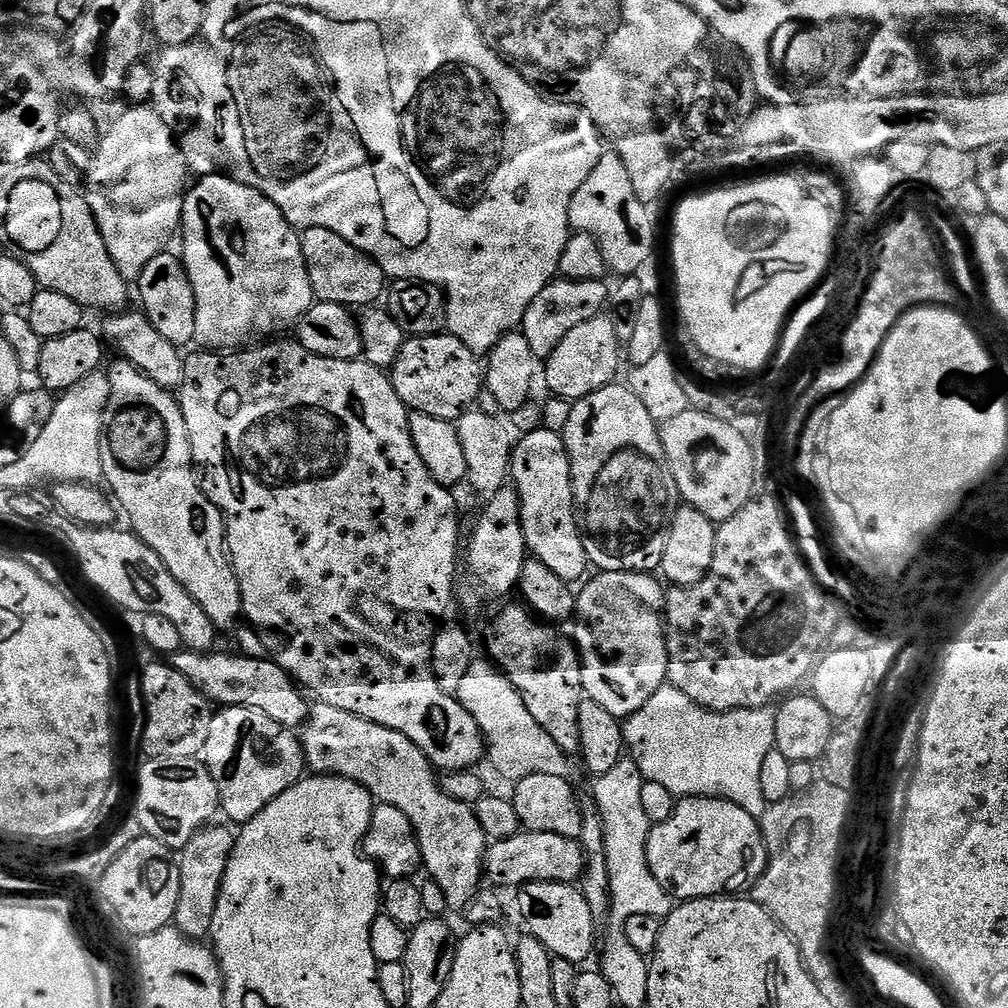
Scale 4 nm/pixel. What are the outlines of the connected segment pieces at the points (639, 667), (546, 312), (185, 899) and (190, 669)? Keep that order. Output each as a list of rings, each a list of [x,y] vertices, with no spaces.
[[[600,572],[583,585],[584,589],[579,589],[576,597],[574,643],[580,653],[585,697],[598,702],[598,706],[603,706],[621,722],[642,710],[642,706],[668,684],[668,651],[664,637],[666,588],[656,578],[646,572]]]
[[[551,280],[530,302],[530,310],[526,310],[522,331],[526,342],[530,342],[530,350],[534,350],[537,361],[543,362],[548,355],[574,330],[574,326],[582,326],[582,322],[590,322],[590,318],[601,315],[608,307],[609,285],[604,280]]]
[[[220,822],[199,828],[194,838],[190,838],[190,842],[186,842],[186,846],[178,852],[180,889],[174,927],[191,940],[203,941],[212,930],[214,906],[218,906],[218,890],[222,890],[222,878],[226,874],[226,866],[236,841],[233,829],[228,828],[223,828]]]
[[[181,650],[171,653],[168,663],[213,705],[257,708],[274,718],[274,722],[293,730],[299,729],[307,721],[310,715],[309,697],[297,687],[292,676],[282,670],[282,666],[267,658],[259,660],[256,656],[231,656],[228,652],[219,652]]]

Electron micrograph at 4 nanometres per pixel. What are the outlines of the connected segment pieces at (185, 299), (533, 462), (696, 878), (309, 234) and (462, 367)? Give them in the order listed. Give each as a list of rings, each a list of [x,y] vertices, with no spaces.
[[[171,251],[158,254],[158,258],[152,259],[146,266],[146,270],[142,270],[138,281],[141,304],[139,307],[144,317],[154,326],[154,330],[158,330],[162,338],[166,338],[166,342],[177,346],[185,346],[184,344],[188,343],[191,345],[196,338],[194,334],[194,318],[196,317],[194,286],[190,286],[190,278],[188,271],[184,268],[183,259],[179,255],[172,255]]]
[[[537,426],[521,440],[519,437],[512,450],[510,484],[520,499],[522,534],[526,538],[531,559],[554,570],[558,578],[569,582],[583,581],[584,571],[589,571],[590,565],[584,538],[576,522],[572,467],[563,435]]]
[[[686,796],[677,803],[674,814],[666,822],[651,825],[646,846],[650,874],[677,901],[707,900],[713,896],[740,894],[744,887],[755,884],[767,868],[767,844],[761,832],[761,821],[746,814],[742,806],[729,800],[714,800],[710,796]]]
[[[303,229],[300,245],[310,274],[312,295],[319,303],[342,304],[349,310],[360,310],[375,305],[379,301],[376,299],[385,295],[386,277],[378,262],[371,260],[362,250],[350,246],[346,238],[338,238],[334,230]]]
[[[450,334],[405,339],[400,356],[390,369],[394,390],[408,409],[453,422],[479,401],[485,387],[484,374],[481,357]]]

